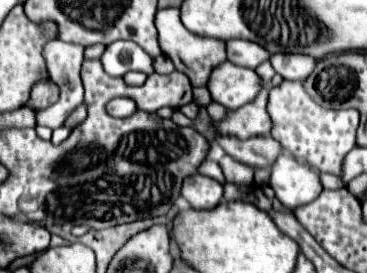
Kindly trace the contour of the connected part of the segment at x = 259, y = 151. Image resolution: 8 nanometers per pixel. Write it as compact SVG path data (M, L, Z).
M217 136L217 142L231 158L253 168L271 168L273 160L277 160L277 156L283 152L281 144L271 136L257 136L251 140Z

